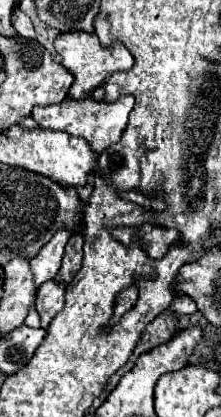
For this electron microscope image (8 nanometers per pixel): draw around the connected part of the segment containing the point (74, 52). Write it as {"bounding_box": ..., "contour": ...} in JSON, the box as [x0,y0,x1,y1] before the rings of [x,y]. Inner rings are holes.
{"bounding_box":[56,32,134,100],"contour":[[[66,32],[60,34],[56,38],[56,52],[62,60],[62,66],[74,74],[74,84],[68,92],[68,98],[72,100],[82,100],[88,98],[92,90],[96,90],[98,86],[102,86],[108,76],[112,76],[114,72],[124,72],[124,70],[132,70],[134,66],[134,58],[132,54],[124,48],[124,46],[112,46],[106,48],[100,44],[96,34],[86,34],[86,32]]]}

